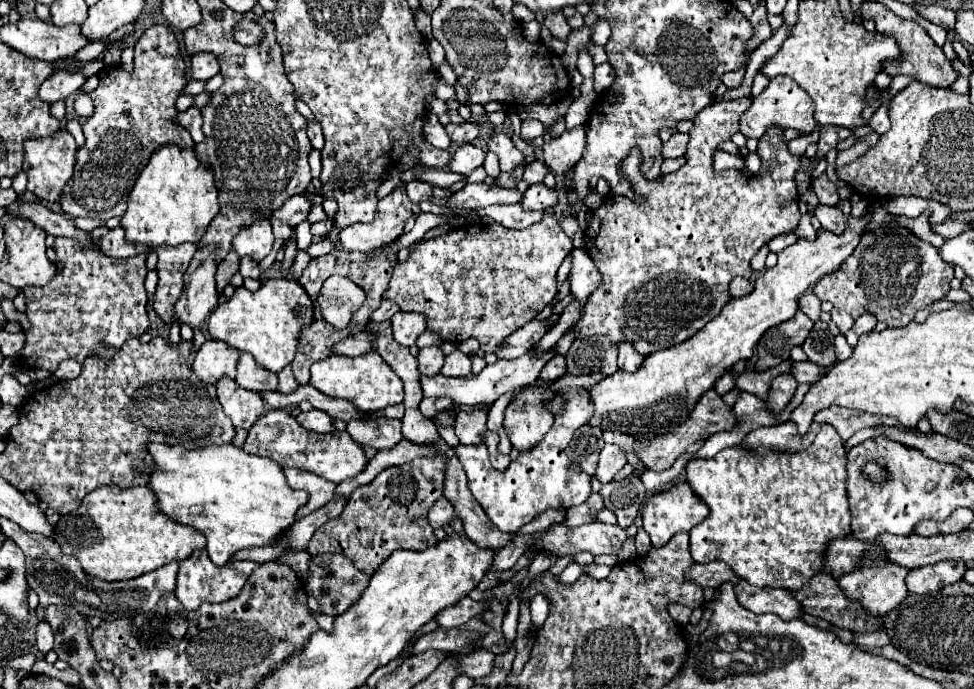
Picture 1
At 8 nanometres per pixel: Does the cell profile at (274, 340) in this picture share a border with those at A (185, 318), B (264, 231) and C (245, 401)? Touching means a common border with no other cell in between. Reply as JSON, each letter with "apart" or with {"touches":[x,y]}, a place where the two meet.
{"A":{"touches":[212,309]},"B":"apart","C":"apart"}

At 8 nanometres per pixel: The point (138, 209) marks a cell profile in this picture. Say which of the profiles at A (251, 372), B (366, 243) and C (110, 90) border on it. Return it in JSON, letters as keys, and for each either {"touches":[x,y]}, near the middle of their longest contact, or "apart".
{"A":"apart","B":"apart","C":{"touches":[146,165]}}

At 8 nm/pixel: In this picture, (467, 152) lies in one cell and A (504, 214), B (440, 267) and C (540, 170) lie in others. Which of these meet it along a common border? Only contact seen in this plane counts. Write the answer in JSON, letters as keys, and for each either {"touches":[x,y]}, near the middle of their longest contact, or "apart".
{"A":"apart","B":"apart","C":"apart"}

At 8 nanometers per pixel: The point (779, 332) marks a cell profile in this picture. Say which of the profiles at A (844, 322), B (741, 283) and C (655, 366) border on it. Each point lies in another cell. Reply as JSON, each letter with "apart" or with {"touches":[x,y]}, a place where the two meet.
{"A":"apart","B":"apart","C":{"touches":[775,326]}}

